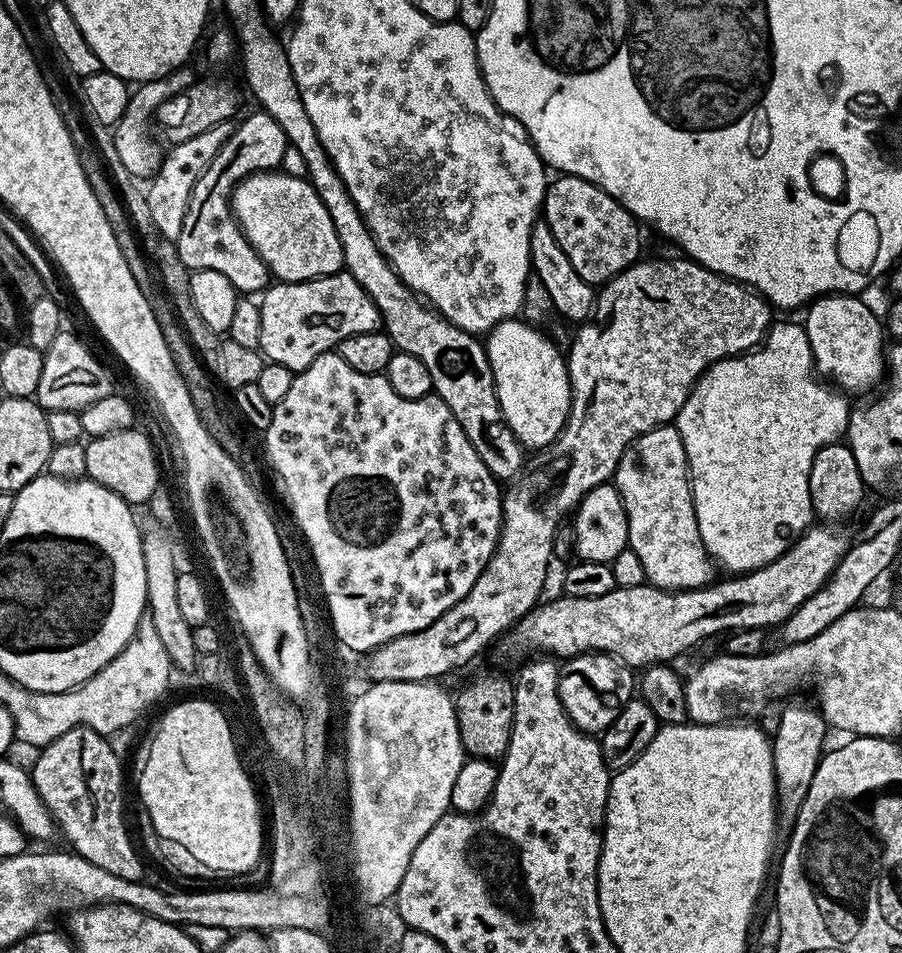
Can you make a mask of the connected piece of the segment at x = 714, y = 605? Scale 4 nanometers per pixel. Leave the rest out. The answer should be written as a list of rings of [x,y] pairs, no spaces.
[[[820,522],[815,526],[809,527],[808,531],[797,536],[794,543],[778,557],[777,560],[772,560],[768,564],[763,564],[760,568],[755,568],[752,572],[745,572],[743,574],[733,575],[732,580],[720,580],[705,584],[702,588],[686,588],[683,590],[669,590],[666,588],[653,588],[651,584],[645,582],[638,586],[630,586],[629,588],[615,588],[610,590],[610,594],[602,594],[598,598],[574,598],[573,596],[565,596],[563,594],[557,595],[557,600],[545,599],[543,602],[531,608],[526,615],[523,616],[516,627],[511,629],[510,637],[512,636],[512,648],[516,652],[532,652],[528,654],[547,654],[552,658],[567,658],[569,656],[581,656],[583,652],[605,652],[607,656],[615,656],[617,660],[627,664],[629,668],[633,670],[643,670],[653,664],[666,664],[675,661],[675,656],[680,656],[683,652],[691,650],[695,644],[703,642],[707,636],[716,636],[719,632],[723,634],[731,633],[733,630],[743,630],[746,628],[758,628],[761,630],[769,630],[768,628],[775,629],[777,626],[783,624],[784,620],[790,618],[792,614],[811,595],[815,594],[827,581],[831,578],[835,568],[838,566],[840,560],[848,550],[850,549],[850,541],[848,542],[848,536],[844,532],[839,532],[839,527],[829,526],[827,523]]]

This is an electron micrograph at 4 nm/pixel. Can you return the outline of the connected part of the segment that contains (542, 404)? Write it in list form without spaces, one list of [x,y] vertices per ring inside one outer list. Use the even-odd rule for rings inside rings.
[[[513,318],[511,320],[503,320],[497,324],[491,332],[486,336],[486,347],[488,350],[488,361],[492,367],[492,376],[496,380],[496,397],[500,403],[500,409],[504,415],[505,422],[508,423],[508,428],[514,435],[520,439],[521,445],[528,450],[539,450],[545,448],[548,444],[553,444],[556,441],[556,435],[564,428],[564,423],[568,421],[568,412],[572,408],[572,381],[568,378],[568,366],[566,363],[566,356],[563,351],[559,352],[556,349],[556,344],[545,334],[539,327],[525,323],[523,319]]]

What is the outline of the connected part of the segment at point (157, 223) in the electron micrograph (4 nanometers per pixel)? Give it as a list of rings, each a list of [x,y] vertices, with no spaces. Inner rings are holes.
[[[231,123],[210,126],[210,130],[205,130],[195,138],[186,138],[186,142],[171,145],[163,153],[160,169],[151,177],[149,183],[152,185],[148,188],[148,216],[152,219],[153,226],[168,239],[168,242],[174,242],[178,234],[182,234],[182,218],[186,218],[186,206],[190,202],[190,194],[198,178],[202,178],[202,174],[226,142],[226,138],[230,138],[232,130]]]

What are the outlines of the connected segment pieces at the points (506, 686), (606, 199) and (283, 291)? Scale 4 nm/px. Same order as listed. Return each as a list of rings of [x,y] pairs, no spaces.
[[[480,672],[464,689],[454,696],[456,721],[460,727],[460,741],[465,753],[478,760],[499,761],[510,746],[514,726],[516,685],[500,672]]]
[[[560,174],[555,178],[557,180],[553,184],[551,181],[544,189],[543,223],[550,226],[554,238],[558,238],[558,246],[562,246],[566,258],[570,258],[570,266],[574,266],[574,270],[578,270],[580,277],[590,285],[602,286],[607,280],[613,280],[619,272],[636,263],[641,255],[639,232],[641,229],[634,217],[615,198],[603,192],[598,186],[567,174]]]
[[[346,270],[317,280],[302,280],[299,284],[273,283],[263,293],[259,305],[262,314],[259,351],[271,363],[286,366],[293,374],[310,366],[323,352],[333,351],[346,338],[377,331],[381,323],[380,311]]]

